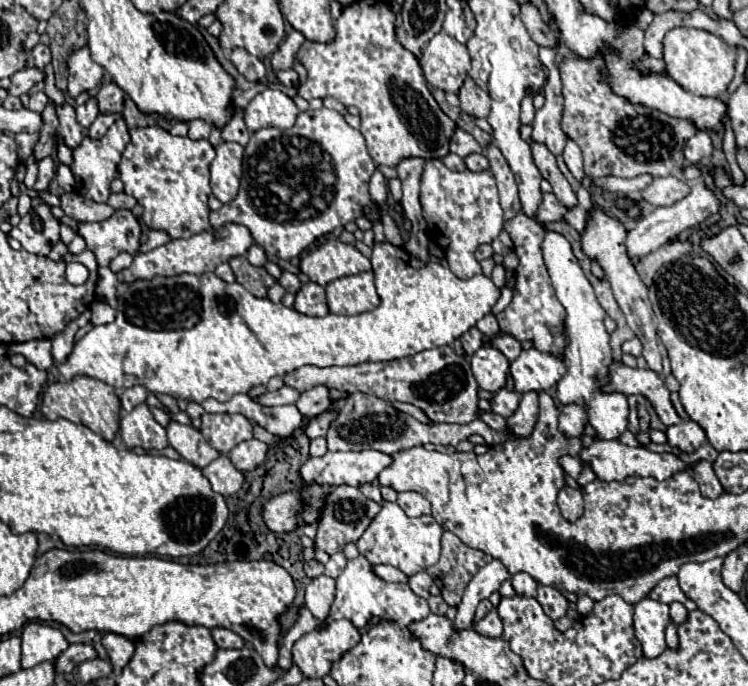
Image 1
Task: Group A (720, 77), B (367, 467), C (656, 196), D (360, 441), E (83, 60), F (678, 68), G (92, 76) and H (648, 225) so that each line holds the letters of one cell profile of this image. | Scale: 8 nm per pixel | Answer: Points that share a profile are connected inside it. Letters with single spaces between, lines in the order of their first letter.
A F
B
C
D
E G
H

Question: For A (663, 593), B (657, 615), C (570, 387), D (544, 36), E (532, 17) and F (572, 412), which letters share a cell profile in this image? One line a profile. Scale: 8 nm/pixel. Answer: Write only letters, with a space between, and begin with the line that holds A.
A
B
C
D E
F

